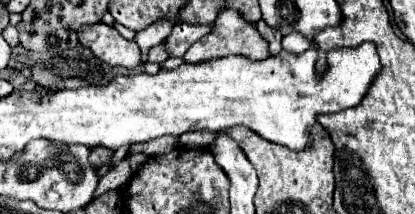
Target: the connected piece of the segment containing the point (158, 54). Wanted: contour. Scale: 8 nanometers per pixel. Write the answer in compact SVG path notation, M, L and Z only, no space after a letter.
M163 44L152 47L148 52L148 62L163 63L170 55L166 52Z

